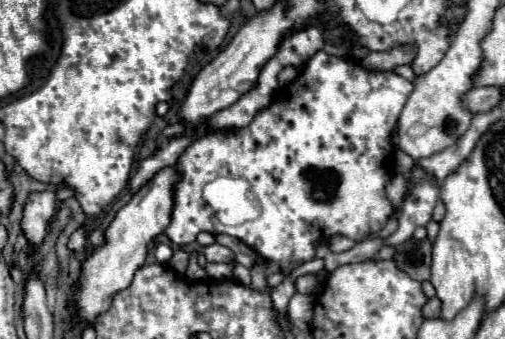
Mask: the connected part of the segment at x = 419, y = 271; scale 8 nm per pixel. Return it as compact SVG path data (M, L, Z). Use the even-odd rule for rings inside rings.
M410 238L408 242L396 246L398 252L394 256L400 270L404 270L410 278L424 282L430 278L430 260L432 260L432 244L426 240L418 242Z

